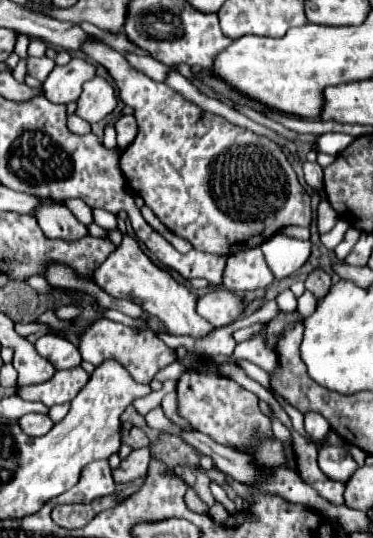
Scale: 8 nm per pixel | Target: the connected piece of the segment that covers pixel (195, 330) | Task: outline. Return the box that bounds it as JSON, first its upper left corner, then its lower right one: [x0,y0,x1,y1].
[94,234,214,338]

